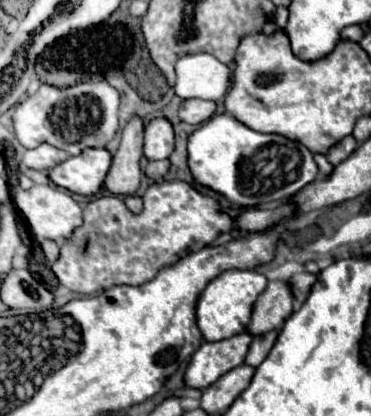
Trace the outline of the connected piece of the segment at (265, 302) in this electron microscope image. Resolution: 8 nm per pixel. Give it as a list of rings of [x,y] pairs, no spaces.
[[[285,281],[269,283],[267,289],[257,297],[253,305],[251,321],[247,325],[247,333],[253,337],[265,335],[277,327],[293,313],[293,295],[289,295],[289,287]]]

